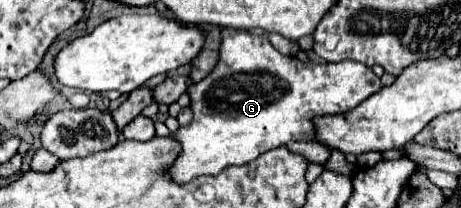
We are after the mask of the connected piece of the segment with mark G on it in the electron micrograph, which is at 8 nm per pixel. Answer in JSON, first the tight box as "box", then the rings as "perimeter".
{"box":[155,28,381,182],"perimeter":[[[221,28],[221,34],[223,46],[215,70],[205,80],[193,84],[191,90],[187,90],[187,94],[191,96],[193,122],[185,128],[179,128],[177,132],[169,132],[165,123],[155,122],[157,136],[171,136],[179,140],[183,146],[183,152],[179,154],[175,166],[171,166],[171,178],[177,178],[177,182],[189,182],[191,178],[203,174],[215,176],[227,166],[243,166],[247,162],[257,160],[261,154],[289,142],[313,142],[317,132],[313,120],[317,116],[353,110],[357,104],[361,104],[363,100],[381,90],[381,82],[373,74],[373,70],[359,62],[351,60],[335,64],[301,62],[295,56],[283,56],[281,52],[277,52],[271,46],[267,34],[257,36],[245,30],[239,32],[231,28]]]}

